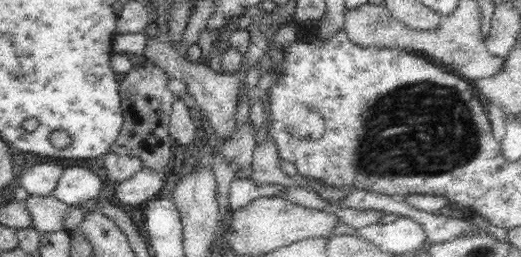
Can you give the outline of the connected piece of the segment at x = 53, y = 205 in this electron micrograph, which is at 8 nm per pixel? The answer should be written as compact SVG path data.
M48 195L29 196L24 200L26 211L30 215L32 228L40 233L51 233L62 230L62 216L66 214L68 205L58 201L56 197Z

